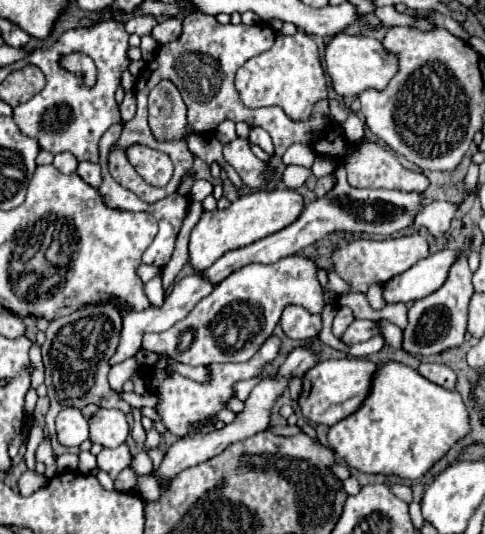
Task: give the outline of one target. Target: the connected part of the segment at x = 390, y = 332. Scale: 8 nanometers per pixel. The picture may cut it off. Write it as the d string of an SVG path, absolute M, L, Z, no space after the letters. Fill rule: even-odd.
M382 320L382 324L378 324L378 328L380 328L380 336L384 338L386 346L390 346L394 350L402 348L402 330L396 324L392 324L388 320ZM380 326L384 326L384 330Z

